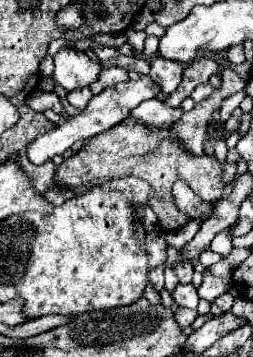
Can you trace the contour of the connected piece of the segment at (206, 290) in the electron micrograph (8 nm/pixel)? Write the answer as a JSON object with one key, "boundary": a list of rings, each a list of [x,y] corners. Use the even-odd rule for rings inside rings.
{"boundary":[[[210,271],[204,273],[204,281],[202,281],[202,287],[198,287],[198,297],[200,299],[206,299],[206,301],[214,301],[218,295],[226,293],[230,287],[230,281],[224,281],[224,279],[218,279],[218,277],[212,277]]]}

